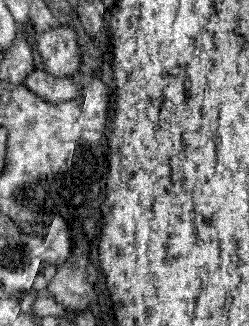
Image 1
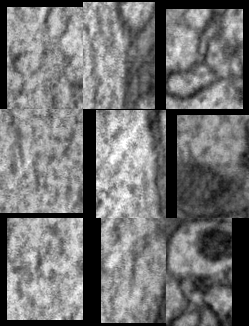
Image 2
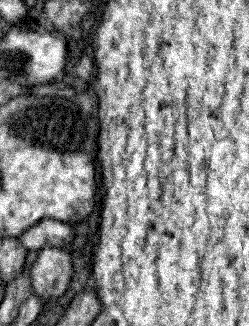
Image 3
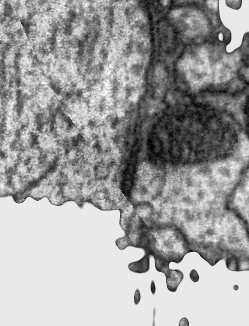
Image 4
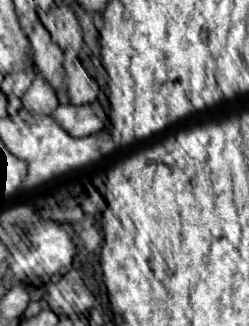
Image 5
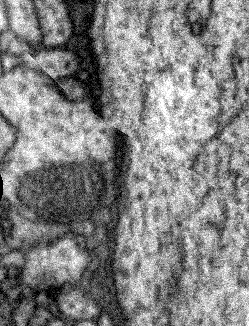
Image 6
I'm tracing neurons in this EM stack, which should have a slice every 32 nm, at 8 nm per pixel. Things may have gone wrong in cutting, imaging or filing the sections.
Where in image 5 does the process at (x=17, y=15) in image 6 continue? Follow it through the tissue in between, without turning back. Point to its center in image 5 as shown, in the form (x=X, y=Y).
(x=50, y=60)

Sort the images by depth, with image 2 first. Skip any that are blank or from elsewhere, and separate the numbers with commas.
2, 1, 3, 5, 4, 6

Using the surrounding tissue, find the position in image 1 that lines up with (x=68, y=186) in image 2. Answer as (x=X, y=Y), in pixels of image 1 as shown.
(x=184, y=177)

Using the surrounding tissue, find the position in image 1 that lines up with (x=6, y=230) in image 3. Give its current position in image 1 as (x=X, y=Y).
(x=13, y=89)

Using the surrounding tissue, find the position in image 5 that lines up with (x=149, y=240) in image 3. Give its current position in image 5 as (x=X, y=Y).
(x=157, y=73)

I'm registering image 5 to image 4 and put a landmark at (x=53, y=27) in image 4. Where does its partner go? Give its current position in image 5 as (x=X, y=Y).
(x=184, y=235)

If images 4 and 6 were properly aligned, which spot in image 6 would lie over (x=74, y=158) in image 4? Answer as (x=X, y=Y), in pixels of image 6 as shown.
(x=199, y=186)

